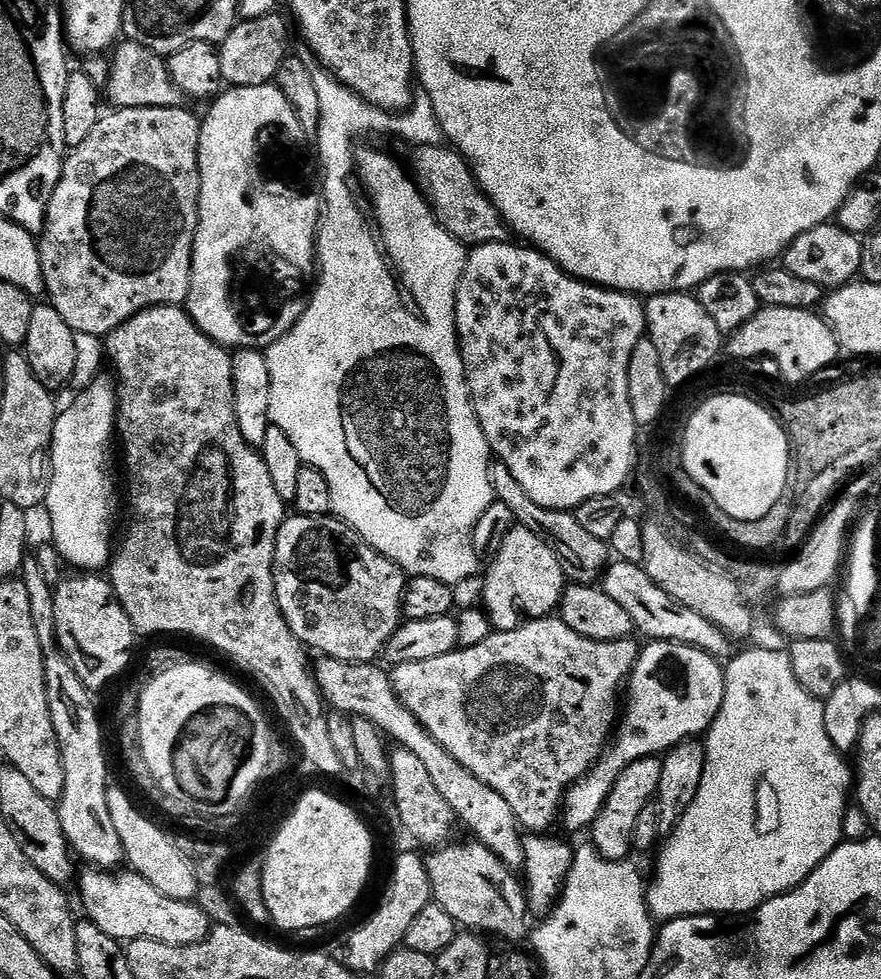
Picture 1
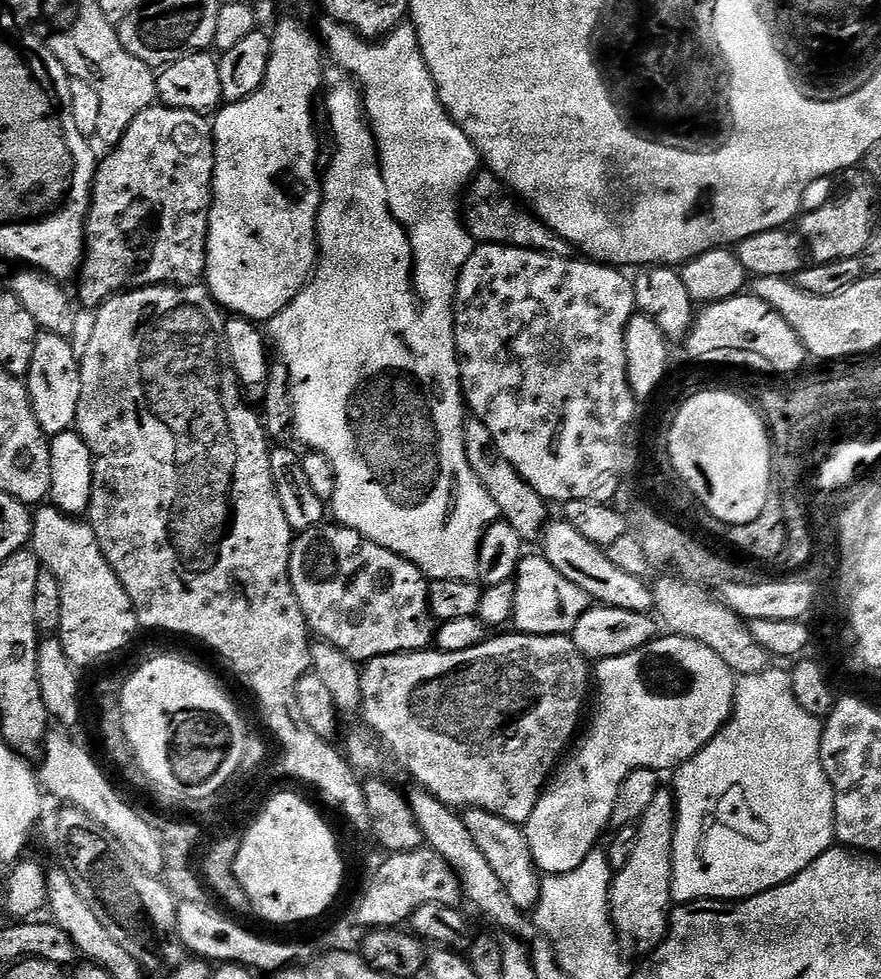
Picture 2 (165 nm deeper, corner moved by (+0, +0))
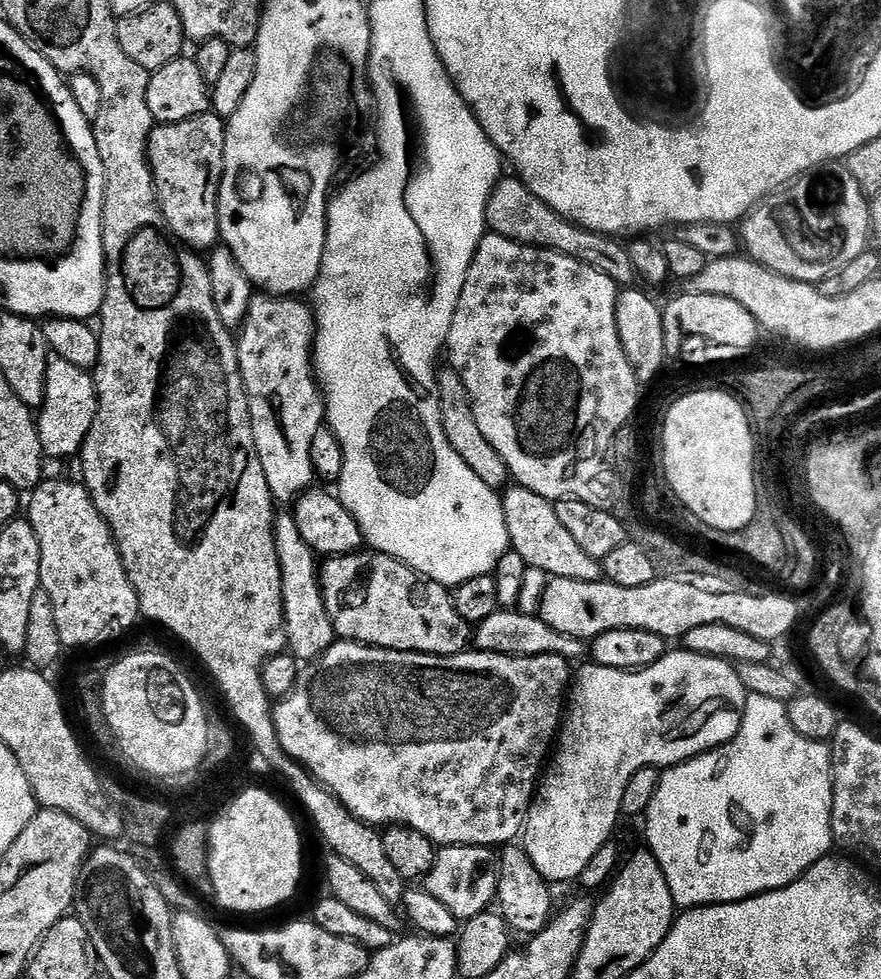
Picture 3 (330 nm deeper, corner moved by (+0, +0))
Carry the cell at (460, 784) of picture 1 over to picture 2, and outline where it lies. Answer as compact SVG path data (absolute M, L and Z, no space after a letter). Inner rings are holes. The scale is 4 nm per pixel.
M469 808L463 813L463 817L466 830L470 830L478 850L482 850L483 856L489 860L494 874L498 874L498 879L513 900L514 906L518 906L526 914L531 913L539 902L542 873L534 862L534 854L530 850L528 835L523 827L481 808Z

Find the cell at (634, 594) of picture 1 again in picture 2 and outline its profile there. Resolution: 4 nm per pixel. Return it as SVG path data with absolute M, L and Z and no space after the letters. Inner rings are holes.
M567 522L549 523L542 533L542 555L562 574L562 578L570 578L574 586L586 590L586 594L597 605L618 610L630 610L631 612L651 613L654 608L652 588L647 579L639 580L634 574L626 574L620 567L610 562L605 549L594 546L574 530Z

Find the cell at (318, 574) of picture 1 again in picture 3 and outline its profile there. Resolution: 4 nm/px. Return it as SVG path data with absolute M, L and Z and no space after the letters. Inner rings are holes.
M361 550L345 556L327 557L318 575L324 605L339 639L355 640L357 644L369 644L387 652L421 652L431 656L453 656L469 647L473 629L458 618L451 591L384 552Z

